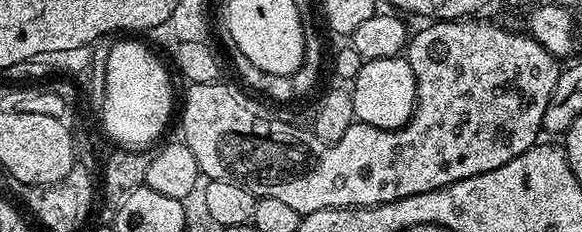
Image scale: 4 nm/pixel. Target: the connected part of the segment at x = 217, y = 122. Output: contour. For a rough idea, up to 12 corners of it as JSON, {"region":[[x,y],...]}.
{"region":[[483,18],[431,21],[415,112],[329,144],[242,86],[186,88],[208,180],[300,216],[501,169],[561,63]]}

